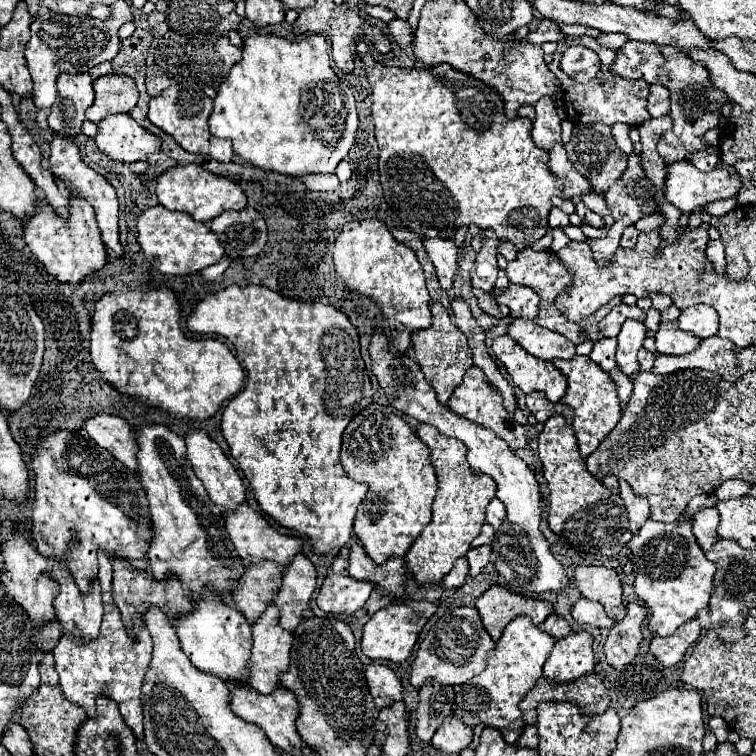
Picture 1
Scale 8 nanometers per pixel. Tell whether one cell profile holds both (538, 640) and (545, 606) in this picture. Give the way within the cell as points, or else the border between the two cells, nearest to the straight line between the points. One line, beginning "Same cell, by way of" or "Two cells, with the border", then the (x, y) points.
Two cells, with the border (496, 642), (502, 636), (506, 625), (516, 617), (528, 616), (534, 625), (539, 626)

